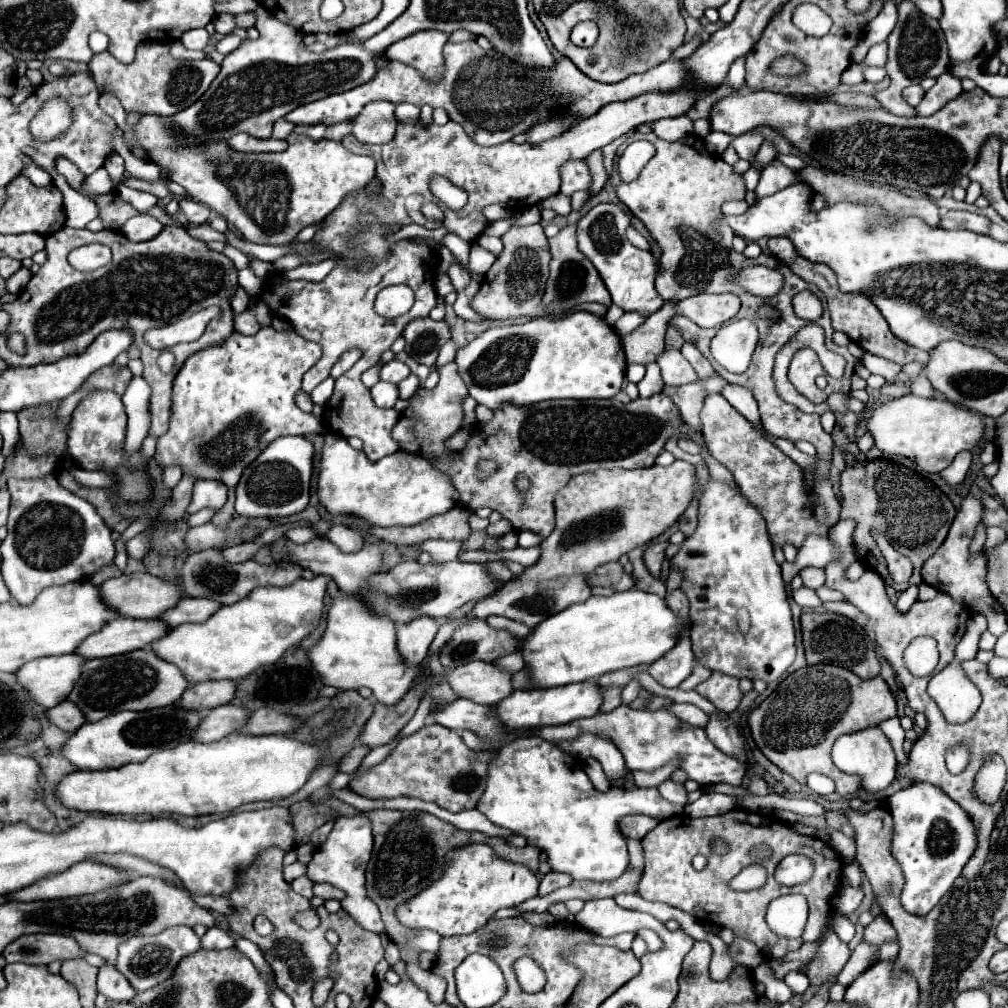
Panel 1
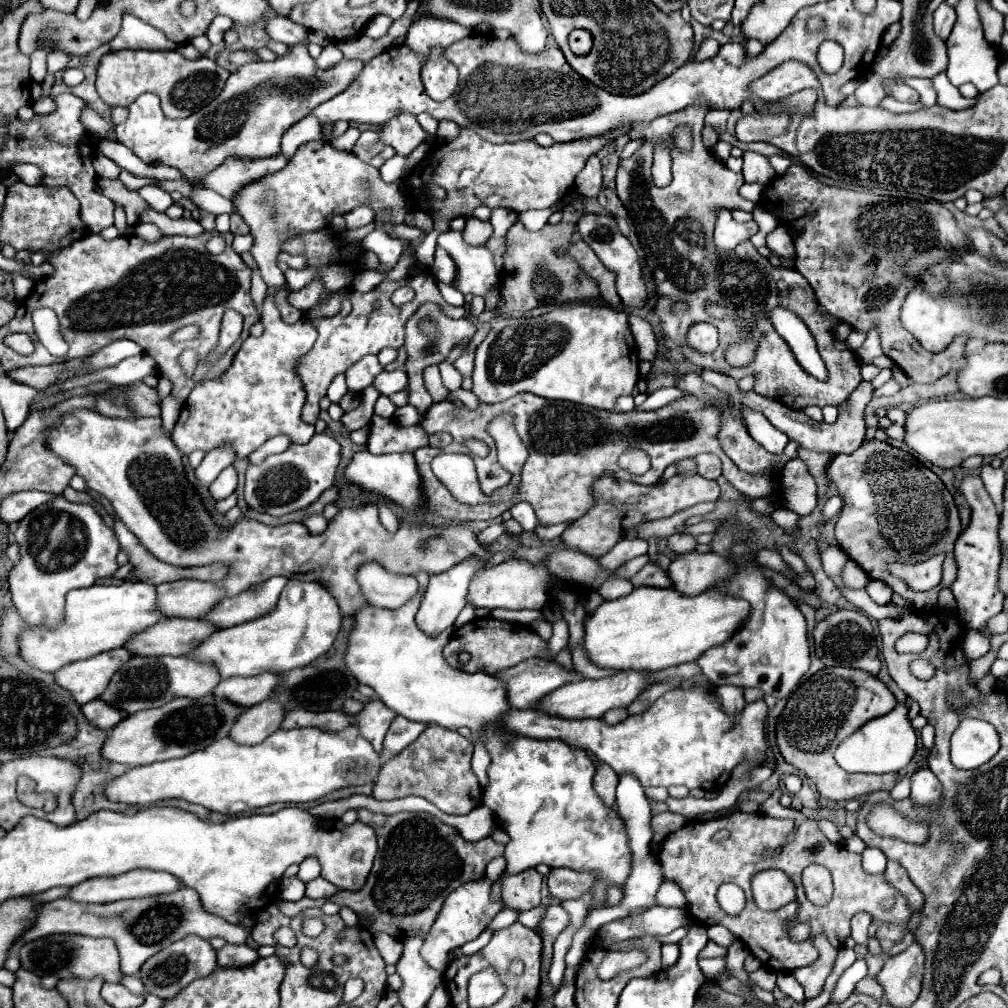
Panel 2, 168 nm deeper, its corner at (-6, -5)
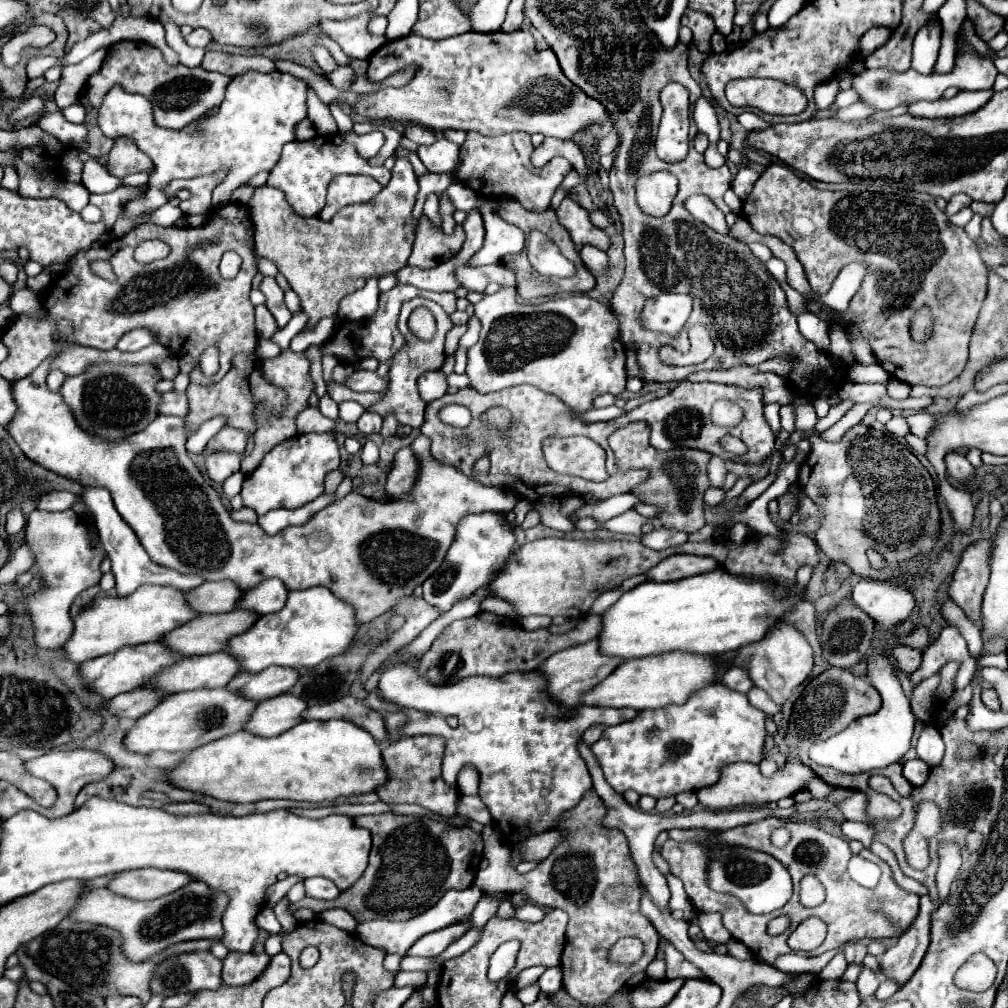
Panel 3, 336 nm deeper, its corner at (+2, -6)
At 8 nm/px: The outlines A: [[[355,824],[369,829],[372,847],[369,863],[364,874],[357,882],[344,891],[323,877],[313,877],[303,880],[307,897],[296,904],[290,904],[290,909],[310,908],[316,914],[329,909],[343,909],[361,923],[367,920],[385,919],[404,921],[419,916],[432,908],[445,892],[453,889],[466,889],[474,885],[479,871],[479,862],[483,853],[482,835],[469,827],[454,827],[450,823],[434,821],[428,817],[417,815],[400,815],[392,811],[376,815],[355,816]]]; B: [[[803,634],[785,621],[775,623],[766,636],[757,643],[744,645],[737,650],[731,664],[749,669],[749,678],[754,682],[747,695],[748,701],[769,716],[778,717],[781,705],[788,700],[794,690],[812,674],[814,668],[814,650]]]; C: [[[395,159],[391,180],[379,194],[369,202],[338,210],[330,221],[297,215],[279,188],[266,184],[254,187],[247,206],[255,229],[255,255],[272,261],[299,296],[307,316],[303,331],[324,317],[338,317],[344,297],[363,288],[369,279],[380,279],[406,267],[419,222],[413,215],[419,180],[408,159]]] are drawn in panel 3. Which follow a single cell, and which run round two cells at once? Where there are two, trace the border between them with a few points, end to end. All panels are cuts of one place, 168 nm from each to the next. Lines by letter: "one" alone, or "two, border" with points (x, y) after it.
A: two, border (341, 891), (331, 900), (323, 901), (307, 897)
B: two, border (754, 685), (761, 687), (774, 702), (780, 705)
C: one

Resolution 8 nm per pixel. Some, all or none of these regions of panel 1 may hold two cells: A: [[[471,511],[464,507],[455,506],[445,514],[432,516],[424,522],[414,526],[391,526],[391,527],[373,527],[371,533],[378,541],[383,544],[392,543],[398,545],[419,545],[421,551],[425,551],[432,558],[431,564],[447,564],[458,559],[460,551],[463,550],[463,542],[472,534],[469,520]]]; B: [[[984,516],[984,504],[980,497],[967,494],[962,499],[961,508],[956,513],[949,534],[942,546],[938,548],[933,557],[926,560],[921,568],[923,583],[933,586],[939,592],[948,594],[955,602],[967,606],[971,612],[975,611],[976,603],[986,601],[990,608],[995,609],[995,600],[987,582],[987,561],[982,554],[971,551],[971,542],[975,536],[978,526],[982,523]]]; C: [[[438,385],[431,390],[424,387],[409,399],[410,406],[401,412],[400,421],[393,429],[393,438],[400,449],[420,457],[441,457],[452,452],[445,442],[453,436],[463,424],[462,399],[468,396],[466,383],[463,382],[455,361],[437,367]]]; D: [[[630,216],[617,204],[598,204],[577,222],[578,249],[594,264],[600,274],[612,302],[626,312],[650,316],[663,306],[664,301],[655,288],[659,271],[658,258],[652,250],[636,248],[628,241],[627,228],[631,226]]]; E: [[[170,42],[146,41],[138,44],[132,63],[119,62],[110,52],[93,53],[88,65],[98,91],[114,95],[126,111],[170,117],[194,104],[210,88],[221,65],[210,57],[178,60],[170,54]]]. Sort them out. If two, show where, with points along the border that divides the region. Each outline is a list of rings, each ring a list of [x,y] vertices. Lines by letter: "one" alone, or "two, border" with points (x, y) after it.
A: two, border (463, 541), (458, 539), (438, 540), (431, 538), (426, 539), (419, 545)
B: one
C: one
D: one
E: one

